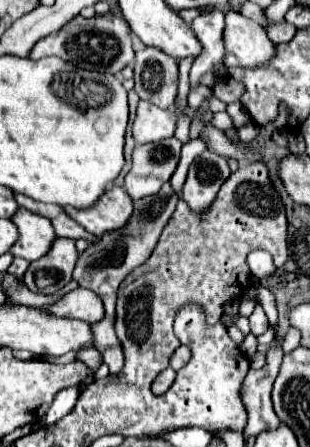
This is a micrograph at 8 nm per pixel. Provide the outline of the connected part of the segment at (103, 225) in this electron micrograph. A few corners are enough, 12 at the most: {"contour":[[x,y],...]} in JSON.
{"contour":[[113,185],[93,209],[65,207],[89,233],[119,231],[133,213],[133,199]]}

